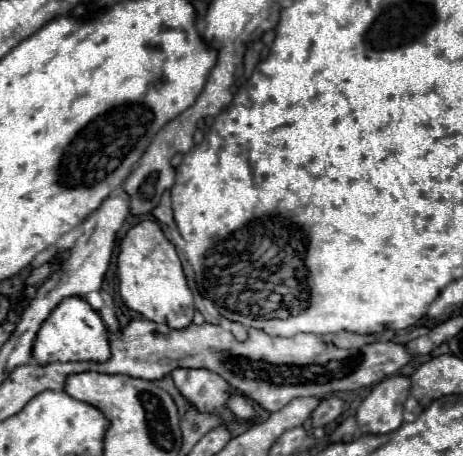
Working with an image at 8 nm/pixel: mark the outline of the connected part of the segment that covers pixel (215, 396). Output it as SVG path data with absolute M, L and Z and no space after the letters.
M177 367L171 373L181 395L199 407L199 411L217 411L217 407L225 405L227 395L233 387L209 369L185 369Z

